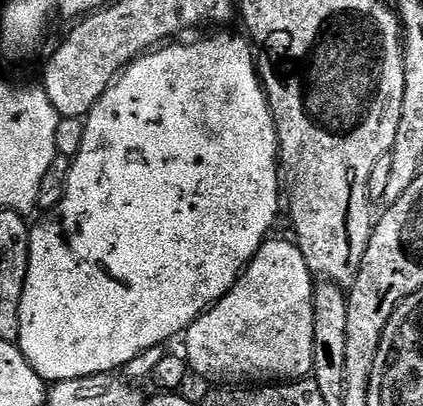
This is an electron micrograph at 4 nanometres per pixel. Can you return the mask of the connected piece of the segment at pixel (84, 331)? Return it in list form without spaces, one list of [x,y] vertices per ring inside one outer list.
[[[214,33],[214,34],[212,34],[212,35],[211,35],[211,37],[206,37],[206,38],[204,38],[204,39],[203,39],[203,41],[194,41],[194,42],[192,42],[192,43],[191,43],[191,45],[174,45],[174,44],[178,44],[178,43],[170,43],[170,44],[167,44],[167,45],[166,45],[166,46],[165,46],[165,47],[158,47],[158,48],[155,48],[155,49],[154,49],[154,50],[153,50],[153,52],[148,52],[148,53],[143,53],[143,54],[142,54],[142,56],[141,56],[141,57],[139,57],[139,58],[138,58],[138,60],[136,60],[136,61],[133,61],[133,63],[131,63],[131,65],[127,65],[127,66],[126,66],[126,68],[125,68],[125,70],[124,70],[124,72],[123,72],[123,73],[122,73],[122,74],[121,74],[121,76],[119,76],[119,77],[118,77],[118,78],[117,78],[117,80],[115,80],[115,82],[114,82],[114,84],[113,84],[113,85],[111,85],[111,86],[110,86],[110,88],[109,88],[109,89],[106,89],[106,90],[105,90],[105,91],[104,91],[104,95],[103,95],[103,96],[102,96],[102,98],[100,98],[100,99],[99,99],[99,101],[98,101],[98,102],[97,102],[97,103],[96,103],[96,104],[95,104],[95,105],[94,105],[94,106],[93,106],[93,107],[92,107],[92,108],[91,108],[91,109],[90,109],[90,112],[89,112],[89,113],[87,113],[87,114],[86,114],[86,116],[85,116],[85,118],[84,118],[84,122],[85,122],[85,129],[84,129],[84,131],[83,131],[83,142],[82,142],[82,143],[81,143],[81,145],[80,145],[80,149],[79,149],[79,151],[78,151],[78,153],[77,153],[77,154],[75,154],[75,156],[74,156],[74,157],[73,157],[73,158],[72,158],[72,160],[71,160],[71,163],[70,163],[70,174],[69,174],[69,175],[68,175],[68,187],[67,187],[67,188],[66,188],[66,197],[65,197],[65,198],[64,198],[64,199],[60,199],[60,203],[59,203],[59,204],[58,204],[58,206],[57,206],[57,207],[56,207],[56,208],[54,208],[54,209],[51,209],[51,210],[49,210],[49,212],[47,212],[47,213],[46,213],[46,214],[45,214],[45,216],[43,216],[43,217],[46,217],[46,218],[44,218],[44,219],[43,219],[43,221],[42,221],[42,222],[40,222],[40,223],[39,223],[39,225],[38,225],[38,226],[37,226],[37,225],[36,225],[36,224],[35,224],[35,225],[34,225],[34,226],[33,226],[33,228],[31,228],[31,230],[30,230],[30,262],[29,262],[29,263],[28,263],[28,275],[27,275],[27,276],[26,276],[26,282],[25,282],[25,283],[24,283],[24,291],[23,291],[23,292],[22,292],[22,298],[21,298],[21,299],[20,299],[20,331],[19,331],[19,332],[18,332],[18,340],[17,340],[17,342],[16,342],[16,344],[17,344],[17,347],[18,347],[18,349],[19,349],[19,351],[21,351],[21,352],[22,352],[22,354],[23,354],[23,355],[24,355],[24,359],[28,359],[28,363],[29,363],[29,364],[30,364],[30,365],[31,365],[31,367],[32,367],[32,368],[33,368],[33,369],[35,369],[35,371],[36,371],[36,372],[37,372],[37,373],[39,373],[39,374],[40,374],[40,376],[41,376],[41,377],[42,377],[42,380],[43,380],[43,381],[45,381],[45,382],[47,382],[47,383],[53,383],[53,382],[56,382],[56,381],[67,381],[67,380],[68,380],[68,379],[80,379],[80,378],[81,378],[81,377],[91,377],[91,376],[92,376],[92,375],[96,375],[96,374],[97,374],[97,373],[114,373],[114,372],[115,372],[115,371],[122,371],[122,370],[123,370],[123,369],[124,369],[124,368],[125,368],[125,366],[126,366],[126,365],[127,365],[127,364],[128,364],[128,363],[131,363],[131,362],[132,362],[132,359],[136,359],[136,358],[137,358],[137,357],[140,357],[140,356],[141,356],[141,355],[142,355],[142,353],[144,353],[144,352],[146,352],[146,351],[148,351],[148,349],[149,349],[149,348],[152,348],[152,347],[156,347],[156,346],[157,346],[157,345],[166,345],[166,344],[167,344],[167,343],[170,343],[170,340],[172,340],[172,339],[173,339],[173,337],[174,337],[174,336],[176,336],[176,335],[177,335],[177,333],[178,333],[178,336],[179,336],[179,335],[182,335],[182,334],[185,334],[185,332],[186,332],[186,330],[187,330],[187,329],[189,329],[189,327],[190,327],[190,325],[191,325],[191,324],[192,324],[192,322],[194,322],[194,321],[195,321],[195,320],[196,320],[196,319],[197,319],[197,318],[198,318],[198,317],[199,317],[199,315],[201,315],[201,313],[204,313],[204,312],[206,312],[206,310],[207,310],[207,309],[209,309],[209,308],[210,308],[210,306],[211,306],[211,305],[214,305],[214,304],[216,304],[216,302],[218,302],[218,301],[219,301],[219,299],[221,299],[221,298],[222,298],[222,297],[223,297],[223,295],[225,295],[225,293],[228,293],[228,292],[229,292],[229,291],[230,291],[230,289],[231,289],[231,287],[233,287],[233,285],[234,285],[234,284],[235,284],[235,283],[237,283],[237,281],[238,281],[238,277],[239,277],[239,275],[241,275],[241,273],[242,273],[242,272],[244,272],[244,271],[245,271],[245,269],[246,269],[246,265],[247,265],[247,264],[248,264],[248,262],[250,262],[250,260],[251,260],[251,259],[252,259],[252,258],[254,258],[254,256],[255,256],[255,255],[256,255],[256,251],[260,251],[260,247],[261,247],[261,246],[262,246],[262,244],[264,244],[264,243],[265,243],[265,241],[266,241],[266,240],[267,240],[267,239],[268,239],[268,238],[269,238],[269,237],[270,237],[270,236],[271,236],[271,233],[270,233],[270,228],[272,228],[272,227],[273,227],[273,229],[274,229],[274,228],[275,228],[275,225],[276,225],[276,222],[277,222],[277,221],[278,221],[278,220],[279,220],[279,214],[280,214],[280,205],[270,205],[270,201],[280,201],[280,154],[279,154],[279,151],[278,151],[278,132],[277,132],[277,131],[276,131],[276,127],[275,127],[275,126],[274,126],[274,117],[273,117],[273,116],[272,116],[272,114],[271,114],[271,113],[270,113],[270,103],[269,103],[269,101],[267,101],[267,99],[266,99],[266,91],[265,91],[265,89],[263,89],[263,87],[262,87],[262,79],[261,79],[261,77],[259,77],[259,76],[258,76],[258,66],[257,66],[257,64],[256,64],[256,49],[255,49],[255,46],[254,46],[254,45],[253,45],[253,44],[251,44],[251,42],[250,42],[250,41],[249,41],[249,40],[247,40],[247,38],[246,38],[246,37],[245,37],[245,36],[242,36],[242,37],[233,37],[233,35],[232,35],[232,34],[230,34],[230,33]]]

